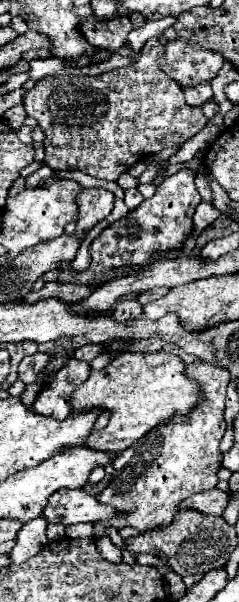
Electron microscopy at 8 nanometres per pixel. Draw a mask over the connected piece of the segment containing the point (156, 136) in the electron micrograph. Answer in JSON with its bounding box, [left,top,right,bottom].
[24,38,208,180]

